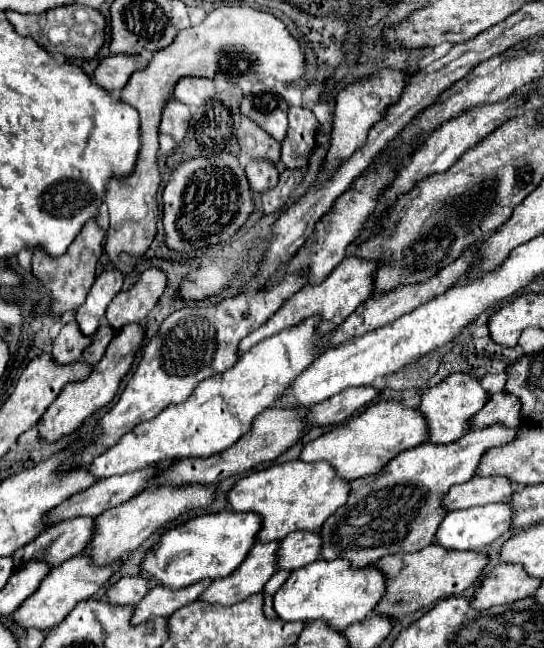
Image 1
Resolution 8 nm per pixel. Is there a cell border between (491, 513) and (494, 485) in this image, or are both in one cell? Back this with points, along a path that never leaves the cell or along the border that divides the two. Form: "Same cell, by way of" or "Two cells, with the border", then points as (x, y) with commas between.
Two cells, with the border (449, 511), (463, 510), (473, 508), (476, 506), (485, 506), (486, 504), (509, 501)

